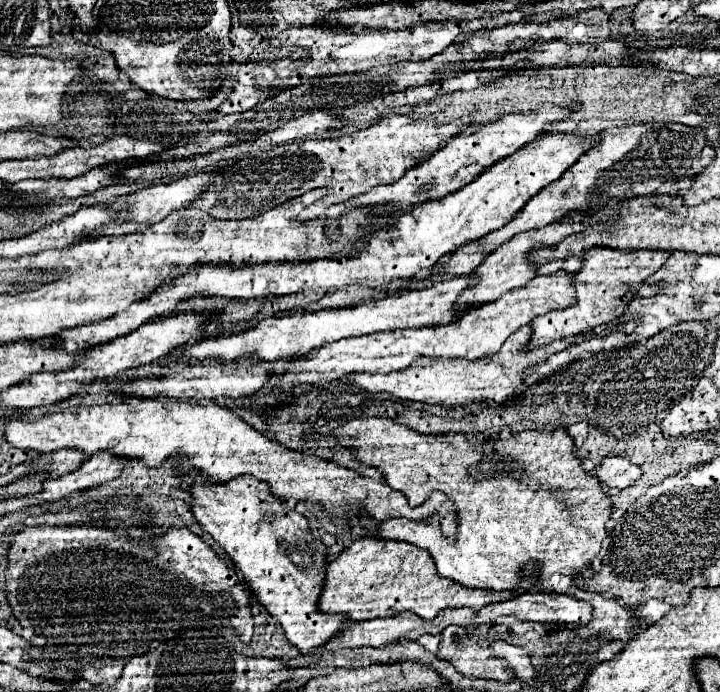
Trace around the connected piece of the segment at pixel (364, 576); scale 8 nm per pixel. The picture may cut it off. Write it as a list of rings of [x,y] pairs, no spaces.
[[[360,538],[346,548],[334,562],[328,564],[328,576],[320,598],[320,610],[326,614],[344,614],[352,622],[392,616],[396,612],[410,610],[422,620],[432,620],[446,608],[472,608],[480,610],[492,602],[510,600],[514,592],[472,590],[450,578],[442,578],[436,572],[434,560],[426,550],[420,550],[408,542]]]

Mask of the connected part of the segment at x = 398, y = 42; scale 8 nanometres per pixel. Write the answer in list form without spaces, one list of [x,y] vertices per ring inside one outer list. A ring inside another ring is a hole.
[[[512,10],[498,16],[494,24],[482,24],[480,20],[450,20],[450,22],[446,20],[446,22],[428,22],[404,30],[364,28],[358,34],[348,30],[322,28],[322,26],[288,28],[280,36],[262,40],[258,46],[254,46],[254,52],[250,54],[248,62],[240,66],[231,94],[217,110],[223,115],[231,115],[253,109],[262,103],[259,100],[262,98],[259,91],[269,88],[270,80],[273,82],[276,78],[290,78],[290,76],[316,78],[316,76],[334,76],[334,74],[358,74],[370,70],[372,66],[396,64],[400,60],[412,60],[412,62],[428,60],[434,54],[440,54],[446,46],[450,46],[456,40],[456,36],[462,32],[472,32],[480,28],[498,28],[510,22],[524,22],[524,20],[526,20],[524,12]]]

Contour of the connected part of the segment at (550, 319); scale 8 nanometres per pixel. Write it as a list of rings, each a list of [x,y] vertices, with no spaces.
[[[590,248],[586,250],[586,258],[582,262],[582,270],[574,274],[574,288],[578,294],[578,304],[574,308],[566,308],[560,312],[548,312],[544,316],[538,316],[532,326],[532,340],[530,348],[550,344],[558,338],[578,336],[590,328],[606,326],[620,318],[630,304],[626,296],[630,294],[640,298],[650,298],[662,290],[662,284],[658,286],[646,286],[646,280],[658,272],[664,262],[668,260],[670,252],[664,250],[612,250],[612,248]]]

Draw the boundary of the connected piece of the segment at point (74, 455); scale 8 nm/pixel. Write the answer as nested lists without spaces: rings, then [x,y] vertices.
[[[62,448],[62,450],[56,450],[52,456],[46,456],[46,458],[38,460],[36,464],[32,464],[30,472],[38,470],[38,468],[46,468],[46,470],[50,470],[52,478],[58,478],[58,476],[64,476],[64,474],[78,470],[78,466],[84,460],[86,460],[84,452],[78,452],[74,448]]]

